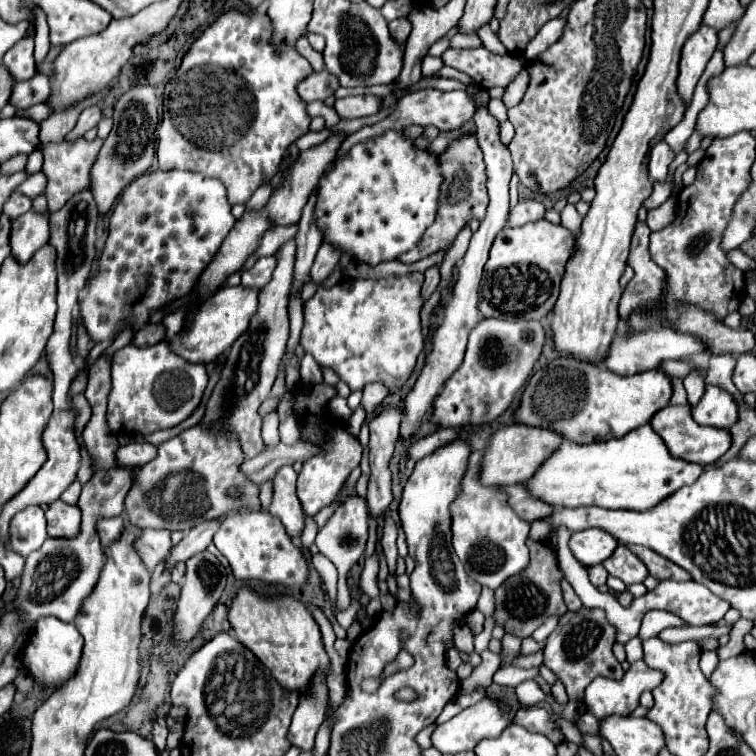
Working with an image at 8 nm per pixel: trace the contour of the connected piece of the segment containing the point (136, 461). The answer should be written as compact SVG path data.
M128 442L114 454L118 466L140 466L156 458L156 446L146 442Z

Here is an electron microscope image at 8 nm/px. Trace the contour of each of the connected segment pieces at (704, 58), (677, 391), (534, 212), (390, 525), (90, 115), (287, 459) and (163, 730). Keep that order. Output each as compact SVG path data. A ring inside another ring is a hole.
M700 26L700 30L696 34L692 34L682 48L680 76L678 76L676 86L678 86L680 98L686 106L692 100L698 78L702 76L710 56L716 50L716 42L718 42L718 34L714 34L714 30L710 30L708 26Z
M672 378L672 382L674 382L674 394L670 398L670 404L688 404L686 402L686 390L682 386L682 380L680 378Z
M526 200L526 202L520 202L508 216L508 226L522 226L522 224L528 224L528 222L536 222L540 218L544 218L544 204L538 202L538 200Z
M388 514L384 516L380 544L382 544L382 550L386 552L386 560L388 560L390 574L394 574L394 570L396 570L396 558L398 558L398 548L396 548L396 522Z
M98 106L84 108L82 114L80 114L80 118L78 118L78 124L74 126L74 130L66 134L66 140L68 140L68 142L74 142L74 140L82 138L90 128L94 128L94 126L100 122L100 118L102 118L102 112L100 112Z
M298 442L294 446L286 446L286 444L278 444L272 448L266 448L262 454L258 454L256 458L250 458L242 464L242 472L258 484L264 484L266 480L272 480L276 476L276 472L286 466L286 464L294 464L294 462L304 462L306 458L312 458L314 454L318 454L318 446L312 442Z
M152 720L152 740L156 744L156 748L162 752L166 746L166 736L168 736L168 728L160 726L156 720Z

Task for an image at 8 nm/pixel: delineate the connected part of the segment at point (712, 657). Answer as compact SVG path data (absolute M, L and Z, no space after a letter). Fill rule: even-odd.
M704 652L702 658L700 658L700 668L702 668L702 672L704 672L706 678L712 676L712 672L714 672L716 666L718 666L718 656L716 656L716 652Z

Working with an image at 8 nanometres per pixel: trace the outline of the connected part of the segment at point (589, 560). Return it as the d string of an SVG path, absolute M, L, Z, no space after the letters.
M600 528L574 532L570 538L570 550L576 556L576 560L584 566L602 564L612 556L616 546L618 546L618 540L614 540L610 532Z

